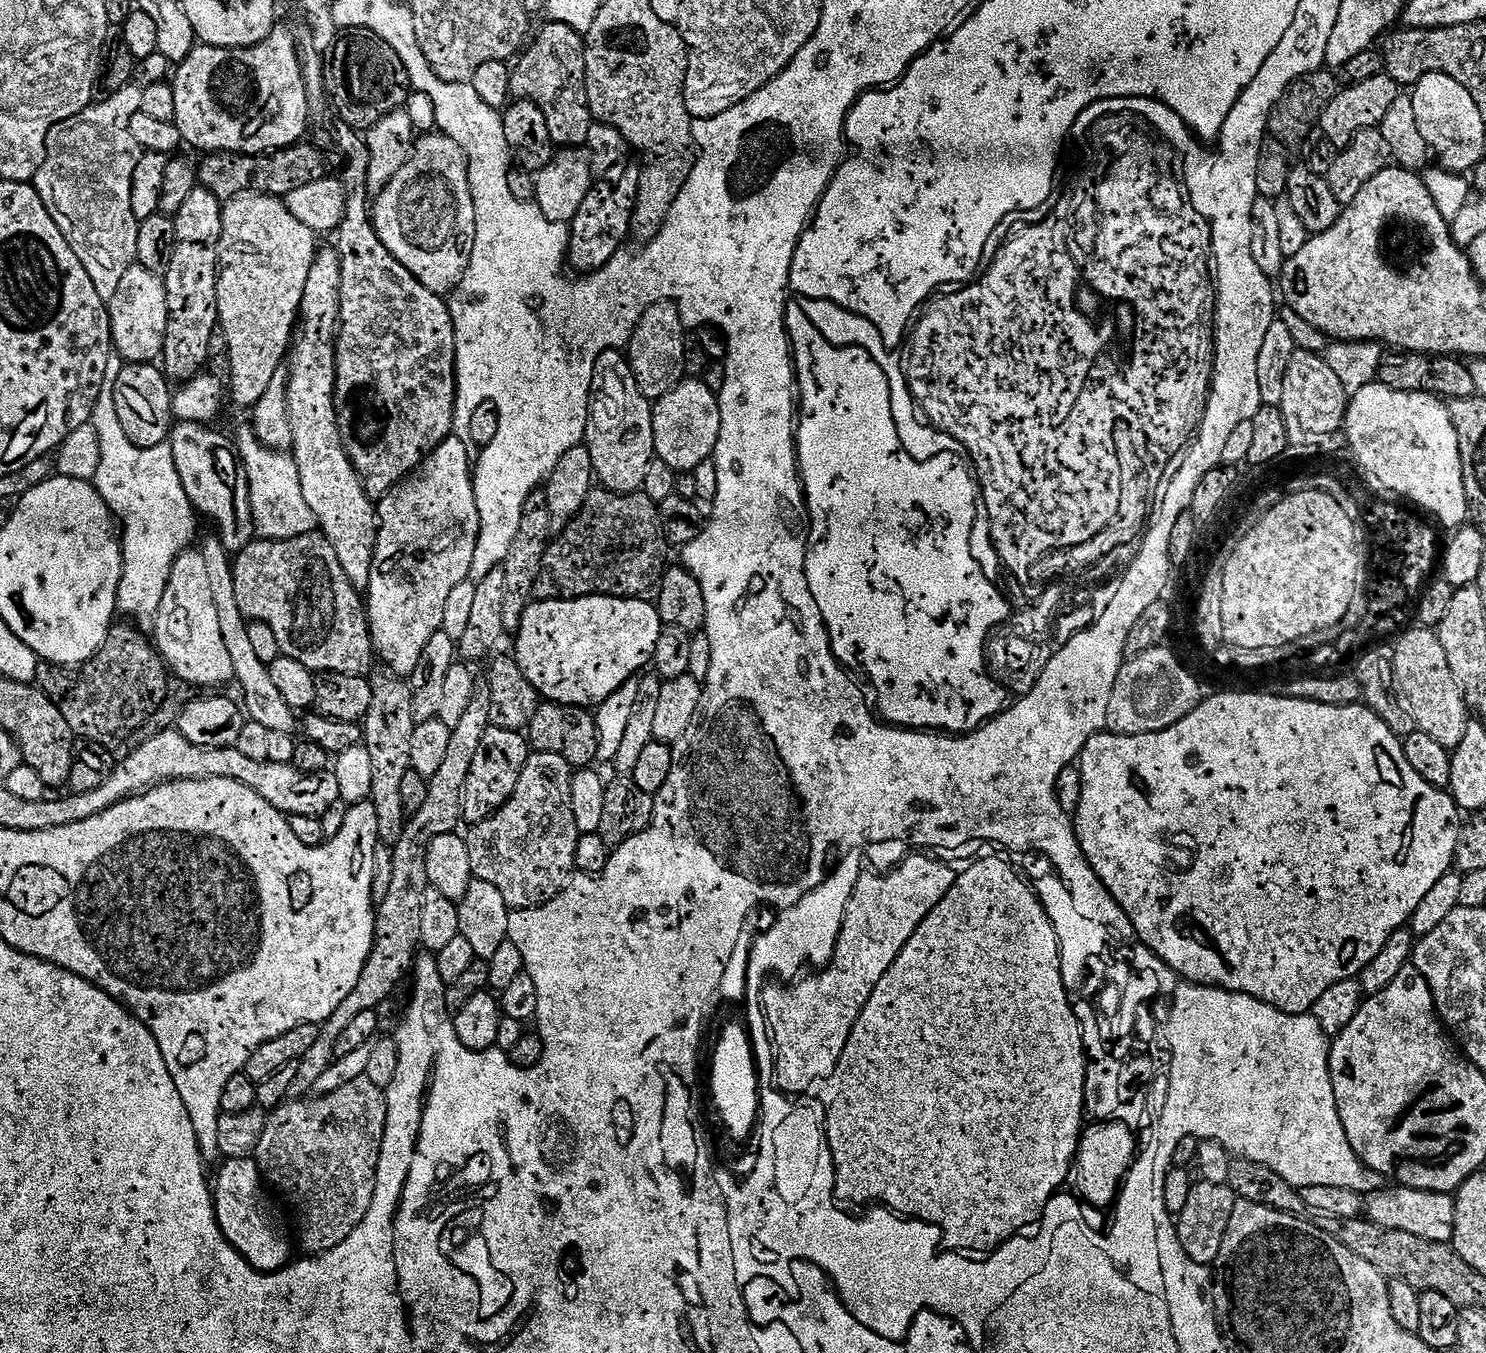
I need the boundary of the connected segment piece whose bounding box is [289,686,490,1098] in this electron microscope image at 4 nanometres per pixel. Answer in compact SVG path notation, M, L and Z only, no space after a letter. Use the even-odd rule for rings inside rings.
M480 686L477 687L476 699L470 702L465 716L459 720L458 726L452 728L448 753L442 761L442 766L438 770L438 774L434 774L428 780L428 797L426 798L426 803L422 806L422 810L413 812L407 817L404 829L402 830L402 838L398 838L398 842L391 845L392 857L394 858L394 878L390 880L390 894L386 894L386 898L378 901L376 910L376 941L370 952L370 958L366 960L366 966L362 970L362 978L358 978L358 986L354 986L354 990L346 998L346 1002L342 1002L342 1006L338 1006L338 1010L334 1010L334 1014L330 1014L330 1018L320 1025L318 1042L314 1042L314 1047L300 1059L298 1074L294 1079L293 1085L290 1086L289 1097L304 1098L312 1092L314 1082L318 1082L319 1076L336 1059L338 1038L342 1038L342 1033L352 1025L352 1022L358 1016L367 1012L376 1012L379 1009L379 1004L384 1004L391 998L392 991L403 982L404 975L406 975L406 980L409 973L413 971L416 957L422 948L420 942L422 938L422 902L426 902L426 894L430 887L426 878L426 850L432 845L434 838L438 838L447 832L456 832L461 827L464 814L464 787L466 786L466 778L470 778L470 765L472 765L474 757L478 754L478 746L482 746L482 734L486 734L489 726L490 694L488 693L487 687Z

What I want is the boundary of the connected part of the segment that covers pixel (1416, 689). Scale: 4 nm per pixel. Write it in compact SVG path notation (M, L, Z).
M1413 626L1400 641L1395 641L1394 647L1396 653L1392 661L1396 697L1410 714L1414 714L1419 732L1430 734L1434 742L1449 750L1456 748L1466 734L1470 709L1460 683L1454 674L1450 674L1450 662L1446 662L1446 650L1442 650L1439 635L1433 629Z

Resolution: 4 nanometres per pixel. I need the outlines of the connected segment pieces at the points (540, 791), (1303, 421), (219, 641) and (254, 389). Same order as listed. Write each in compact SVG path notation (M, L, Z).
M533 751L528 757L526 766L522 766L522 774L518 778L518 786L514 786L514 794L510 794L510 798L493 816L488 816L481 824L471 825L469 832L472 833L467 833L466 839L468 849L470 850L470 870L472 871L473 877L482 882L490 882L490 886L498 889L502 893L502 898L506 898L509 909L537 908L539 904L550 902L559 892L564 890L576 872L574 850L578 850L581 832L578 826L575 825L574 811L571 809L571 780L573 773L574 769L572 764L566 762L566 758L562 758L562 754L546 754L545 752Z
M1298 350L1294 358L1290 358L1289 369L1286 370L1285 390L1279 406L1286 421L1290 445L1308 444L1327 433L1340 430L1349 399L1342 381L1328 366L1321 353Z
M189 550L180 553L174 562L174 570L170 574L170 582L166 586L166 594L162 598L160 612L154 621L156 636L154 643L168 665L171 675L188 684L195 684L200 690L216 690L219 684L232 684L235 672L234 662L226 650L226 641L222 638L222 629L218 622L218 609L214 606L214 593L210 590L210 577L206 571L206 558L203 551Z
M243 192L241 196L235 196L234 199L224 204L224 213L222 214L222 238L220 239L220 267L216 277L216 289L218 290L218 314L220 322L219 331L224 332L224 340L228 343L228 352L226 351L226 359L228 365L232 367L230 383L232 383L232 392L230 388L230 400L236 404L241 404L247 410L255 409L256 404L262 398L262 394L266 394L266 390L270 386L270 382L281 371L280 363L285 363L286 357L290 352L290 345L294 340L294 333L298 328L298 313L300 311L300 303L302 302L302 294L306 290L306 278L310 278L310 266L316 260L318 251L317 233L310 230L310 226L306 226L302 222L298 222L298 218L294 218L294 214L288 208L287 203L279 196L267 196L261 192Z

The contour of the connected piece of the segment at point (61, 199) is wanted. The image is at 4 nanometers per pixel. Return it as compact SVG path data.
M139 83L127 84L113 96L93 102L82 109L74 118L66 118L58 122L50 130L46 138L46 158L36 175L34 186L46 206L50 210L50 218L62 230L66 242L78 254L86 274L94 282L94 290L105 302L111 302L114 294L118 294L118 282L137 263L138 230L141 221L134 218L134 206L130 206L130 194L134 186L134 170L138 166L141 149L134 142L134 134L130 134L130 118L138 114L142 106L143 87Z

